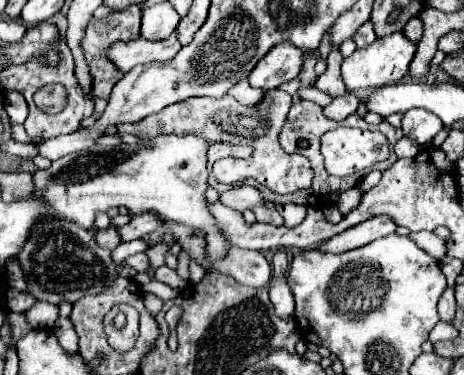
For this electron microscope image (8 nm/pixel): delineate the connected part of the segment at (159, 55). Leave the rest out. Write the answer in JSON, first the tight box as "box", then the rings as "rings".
{"box":[108,32,182,72],"rings":[[[172,32],[166,40],[130,40],[130,42],[116,42],[108,50],[108,58],[122,70],[128,72],[138,64],[148,64],[148,62],[168,62],[172,60],[182,44],[178,42],[176,32]]]}

